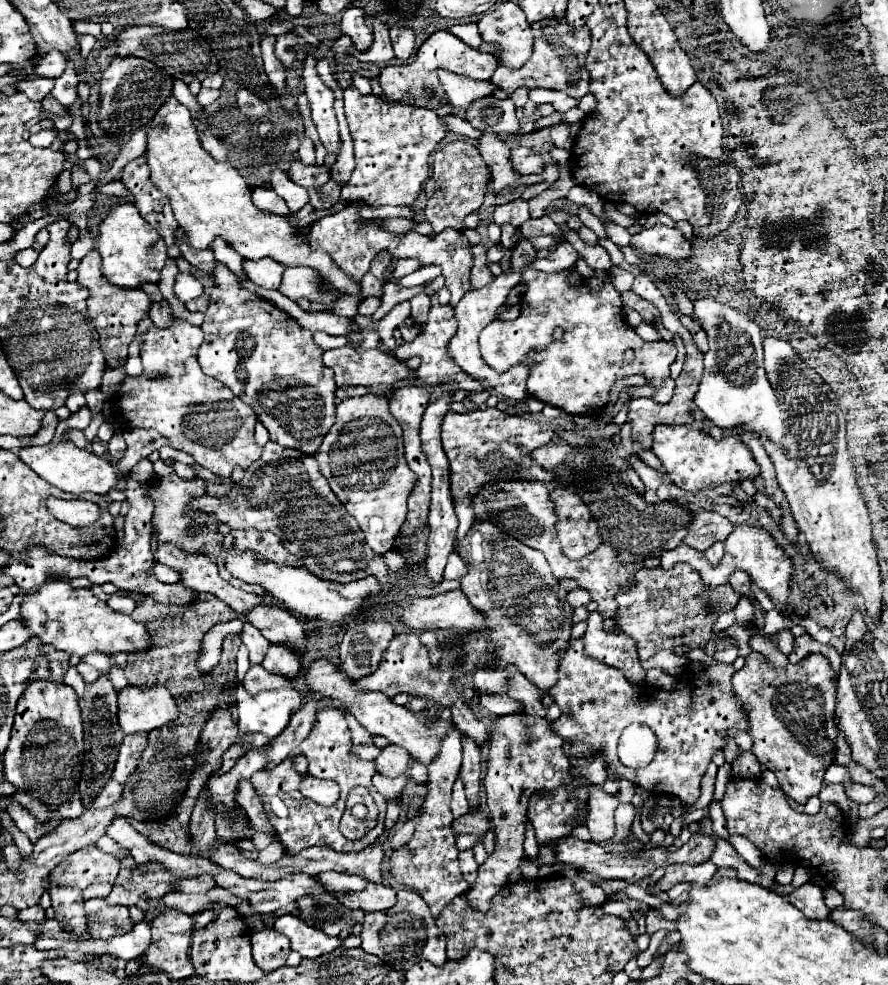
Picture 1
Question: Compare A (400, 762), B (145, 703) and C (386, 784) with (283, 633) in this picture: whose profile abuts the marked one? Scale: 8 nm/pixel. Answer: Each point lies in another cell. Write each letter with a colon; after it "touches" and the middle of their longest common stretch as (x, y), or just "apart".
A: apart
B: apart
C: apart

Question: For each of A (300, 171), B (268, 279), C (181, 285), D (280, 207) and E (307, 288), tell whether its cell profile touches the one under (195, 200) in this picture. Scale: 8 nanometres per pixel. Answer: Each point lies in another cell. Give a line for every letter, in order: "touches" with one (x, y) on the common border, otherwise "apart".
A: apart
B: touches (265, 257)
C: apart
D: touches (262, 209)
E: touches (306, 266)

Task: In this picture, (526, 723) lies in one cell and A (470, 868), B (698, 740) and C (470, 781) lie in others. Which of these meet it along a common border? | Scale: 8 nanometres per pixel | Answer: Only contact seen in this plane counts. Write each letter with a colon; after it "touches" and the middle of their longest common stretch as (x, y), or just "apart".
A: touches (476, 876)
B: touches (555, 733)
C: touches (482, 772)

